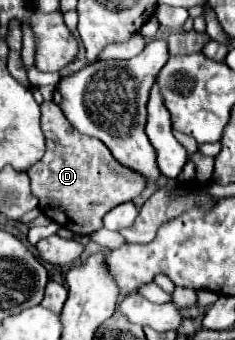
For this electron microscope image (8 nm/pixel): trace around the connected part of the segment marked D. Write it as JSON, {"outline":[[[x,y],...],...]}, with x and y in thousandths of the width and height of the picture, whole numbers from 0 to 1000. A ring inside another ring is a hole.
{"outline":[[[230,300],[179,306],[179,388],[196,406],[196,447],[170,476],[119,500],[136,565],[170,588],[179,629],[323,694],[426,676],[451,624],[519,594],[570,588],[621,553],[621,529],[587,506],[494,476],[417,406],[332,394]]]}

